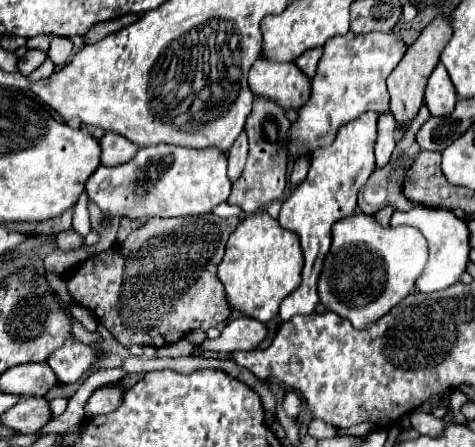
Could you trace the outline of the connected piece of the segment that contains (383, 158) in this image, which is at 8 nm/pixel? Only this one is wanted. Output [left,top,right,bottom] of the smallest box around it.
[376,111,396,167]

